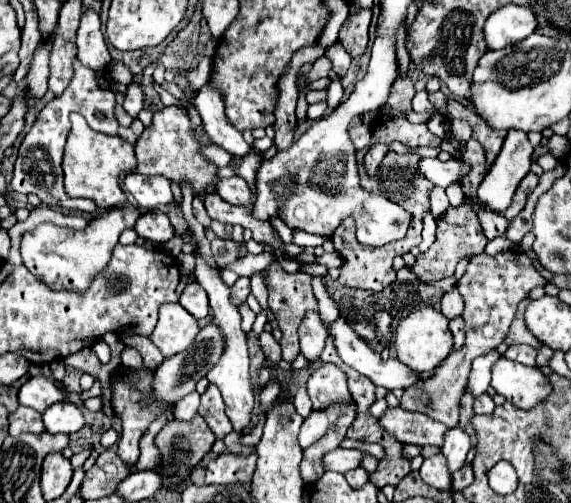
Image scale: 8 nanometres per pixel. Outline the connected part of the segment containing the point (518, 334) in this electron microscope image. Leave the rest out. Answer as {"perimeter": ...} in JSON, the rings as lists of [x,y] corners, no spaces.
{"perimeter":[[[528,297],[519,303],[517,309],[517,320],[515,320],[515,324],[511,324],[511,330],[509,330],[507,338],[505,338],[507,344],[533,344],[535,348],[539,348],[537,338],[531,334],[531,330],[527,328],[527,324],[525,324],[524,320],[524,313],[529,304],[530,300]]]}

